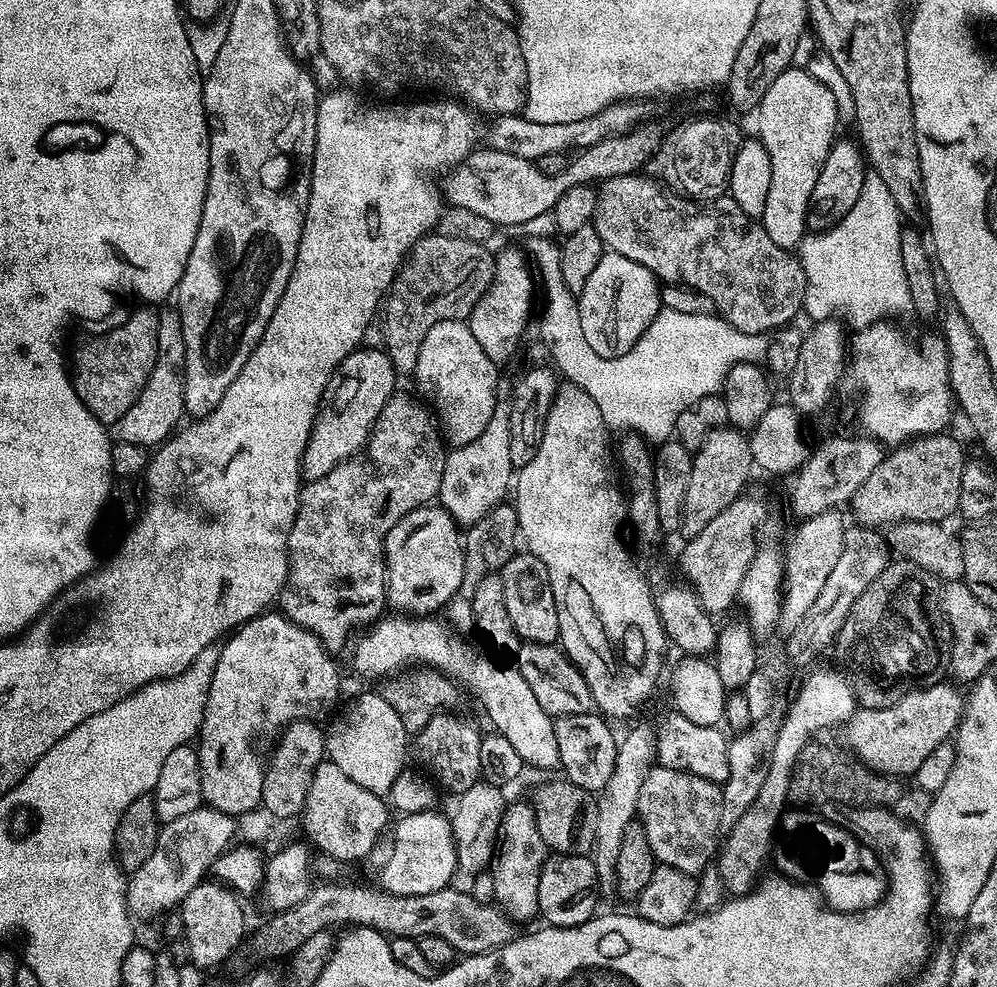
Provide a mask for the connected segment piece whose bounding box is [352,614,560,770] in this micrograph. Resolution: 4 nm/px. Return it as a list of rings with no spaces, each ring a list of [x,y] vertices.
[[[391,614],[375,621],[369,631],[356,644],[352,652],[352,668],[360,676],[376,680],[379,676],[392,678],[413,666],[434,668],[457,685],[469,688],[476,695],[478,703],[484,707],[491,727],[502,738],[510,741],[510,746],[518,750],[525,765],[531,768],[560,768],[558,742],[554,739],[554,720],[534,698],[526,678],[515,666],[503,668],[495,664],[484,652],[479,652],[472,644],[467,644],[461,633],[453,630],[443,619],[428,614]]]

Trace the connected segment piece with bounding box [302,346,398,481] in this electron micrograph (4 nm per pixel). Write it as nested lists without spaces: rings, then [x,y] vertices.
[[[368,347],[357,348],[336,368],[326,393],[326,403],[316,417],[312,437],[304,451],[302,476],[305,481],[322,478],[344,461],[353,459],[367,445],[378,414],[382,414],[397,391],[398,373],[387,351]]]

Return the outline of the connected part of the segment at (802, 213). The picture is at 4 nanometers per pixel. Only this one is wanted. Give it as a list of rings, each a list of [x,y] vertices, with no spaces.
[[[790,66],[785,72],[778,74],[774,82],[770,82],[770,90],[766,90],[758,109],[759,116],[758,139],[766,146],[766,154],[770,154],[770,190],[766,194],[766,210],[758,220],[775,245],[796,250],[806,235],[804,223],[810,220],[814,182],[818,182],[818,174],[826,162],[826,154],[830,154],[832,145],[838,139],[834,94],[803,67]]]

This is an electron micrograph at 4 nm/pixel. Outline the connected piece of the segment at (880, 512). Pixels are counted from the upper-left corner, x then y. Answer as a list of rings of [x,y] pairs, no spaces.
[[[937,434],[934,436],[924,436],[917,438],[907,444],[895,447],[892,452],[881,459],[879,466],[875,468],[870,474],[870,478],[866,478],[866,482],[862,482],[860,489],[854,494],[854,498],[850,502],[850,509],[857,516],[859,523],[864,526],[887,526],[890,524],[896,524],[900,520],[917,520],[918,522],[930,522],[935,520],[937,522],[947,521],[948,515],[953,515],[956,512],[958,506],[958,490],[962,490],[962,470],[966,463],[966,457],[964,457],[964,448],[955,440],[954,437],[948,436],[949,434]]]

